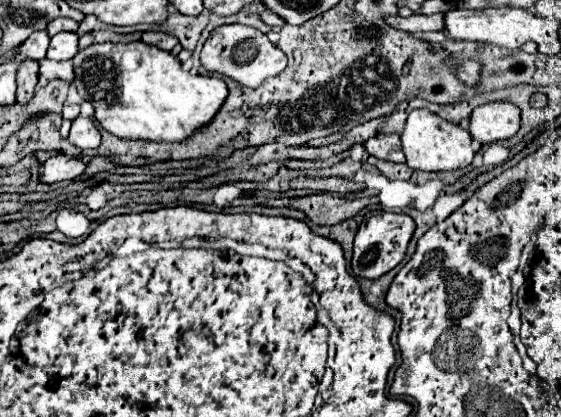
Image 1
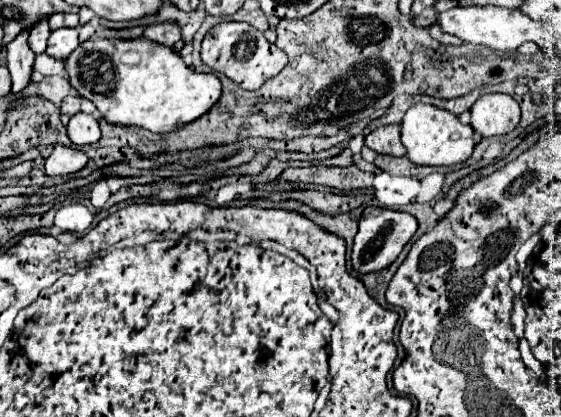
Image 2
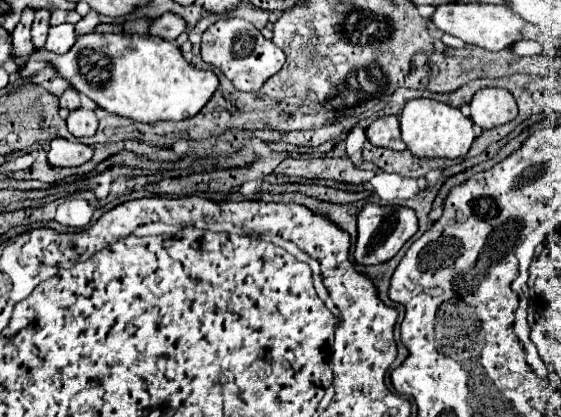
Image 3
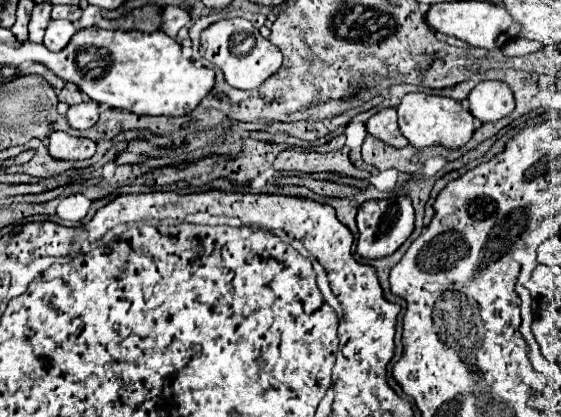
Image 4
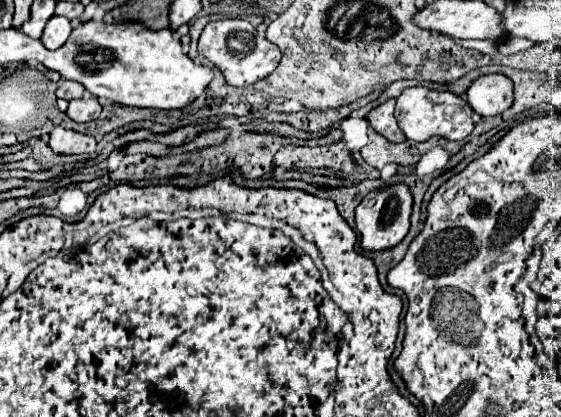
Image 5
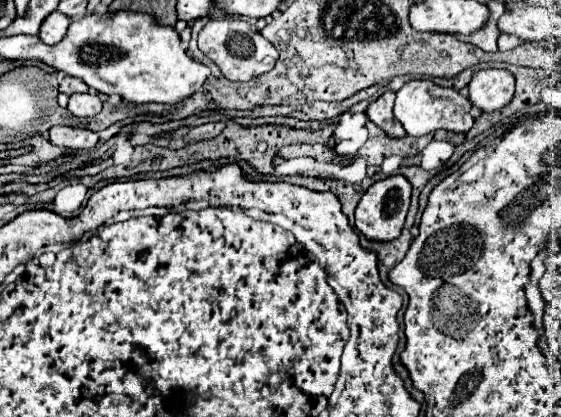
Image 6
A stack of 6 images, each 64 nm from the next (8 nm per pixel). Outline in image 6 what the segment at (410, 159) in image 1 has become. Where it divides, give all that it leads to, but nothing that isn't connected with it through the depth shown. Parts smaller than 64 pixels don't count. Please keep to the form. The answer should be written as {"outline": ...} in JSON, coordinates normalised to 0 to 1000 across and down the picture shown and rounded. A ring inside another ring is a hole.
{"outline":[[[734,192],[734,197],[720,201],[717,216],[706,221],[702,278],[720,302],[724,321],[738,326],[738,331],[759,326],[774,312],[831,321],[845,297],[845,283],[838,278],[838,259],[841,259],[838,240],[809,211],[788,211],[766,192]]]}

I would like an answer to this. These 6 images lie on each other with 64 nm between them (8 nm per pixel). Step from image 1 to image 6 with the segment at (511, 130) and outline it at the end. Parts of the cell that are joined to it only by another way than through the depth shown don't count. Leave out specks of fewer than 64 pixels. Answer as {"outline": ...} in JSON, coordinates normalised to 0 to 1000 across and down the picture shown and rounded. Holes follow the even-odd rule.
{"outline":[[[856,168],[834,206],[834,240],[859,269],[898,259],[916,230],[916,182],[902,168]]]}

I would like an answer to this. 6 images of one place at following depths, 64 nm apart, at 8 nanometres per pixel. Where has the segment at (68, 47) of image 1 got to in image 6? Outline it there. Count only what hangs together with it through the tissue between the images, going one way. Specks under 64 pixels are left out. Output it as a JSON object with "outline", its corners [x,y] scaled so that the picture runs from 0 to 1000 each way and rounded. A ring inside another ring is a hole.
{"outline":[[[93,29],[78,53],[75,53],[75,67],[71,67],[71,96],[86,110],[93,106],[103,106],[118,77],[121,77],[121,58],[125,58],[125,43],[107,34],[107,29]]]}

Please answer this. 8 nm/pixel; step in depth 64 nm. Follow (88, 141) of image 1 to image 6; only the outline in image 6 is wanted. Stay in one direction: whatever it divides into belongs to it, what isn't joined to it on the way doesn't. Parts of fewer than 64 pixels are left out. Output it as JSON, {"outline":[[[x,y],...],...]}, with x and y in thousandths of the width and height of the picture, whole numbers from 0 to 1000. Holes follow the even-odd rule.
{"outline":[[[168,221],[128,225],[125,245],[121,245],[121,264],[125,264],[125,273],[132,273],[139,283],[160,283],[182,264],[182,240]]]}

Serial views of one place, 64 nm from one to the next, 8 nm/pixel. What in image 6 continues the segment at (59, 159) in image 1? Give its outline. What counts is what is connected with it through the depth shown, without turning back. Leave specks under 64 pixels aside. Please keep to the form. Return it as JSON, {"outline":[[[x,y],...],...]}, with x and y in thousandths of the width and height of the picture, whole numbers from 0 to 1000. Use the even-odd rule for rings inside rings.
{"outline":[[[100,302],[100,307],[89,307],[89,341],[125,360],[157,360],[171,350],[175,321],[160,312],[146,312],[146,307]]]}

